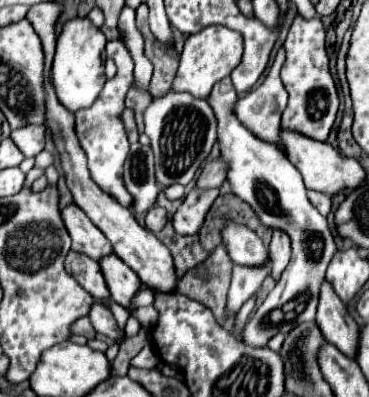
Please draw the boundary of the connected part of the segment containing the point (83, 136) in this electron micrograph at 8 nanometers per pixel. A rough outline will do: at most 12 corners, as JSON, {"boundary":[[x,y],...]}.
{"boundary":[[105,47],[116,63],[92,107],[80,109],[76,137],[92,181],[122,207],[128,139],[122,123],[132,85],[130,53]]}

